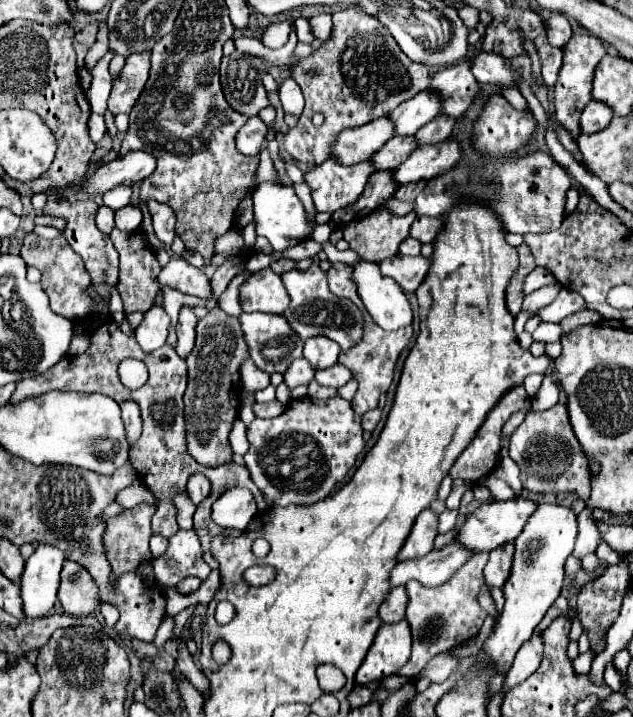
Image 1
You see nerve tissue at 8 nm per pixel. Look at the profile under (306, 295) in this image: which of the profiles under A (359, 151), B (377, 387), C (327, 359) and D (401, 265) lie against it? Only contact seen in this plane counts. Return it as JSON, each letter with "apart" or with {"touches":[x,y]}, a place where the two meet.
{"A":"apart","B":{"touches":[361,335]},"C":{"touches":[326,337]},"D":"apart"}

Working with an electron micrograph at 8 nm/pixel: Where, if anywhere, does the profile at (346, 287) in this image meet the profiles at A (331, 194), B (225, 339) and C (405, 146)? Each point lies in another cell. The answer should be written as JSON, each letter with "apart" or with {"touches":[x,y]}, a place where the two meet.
{"A":"apart","B":"apart","C":"apart"}

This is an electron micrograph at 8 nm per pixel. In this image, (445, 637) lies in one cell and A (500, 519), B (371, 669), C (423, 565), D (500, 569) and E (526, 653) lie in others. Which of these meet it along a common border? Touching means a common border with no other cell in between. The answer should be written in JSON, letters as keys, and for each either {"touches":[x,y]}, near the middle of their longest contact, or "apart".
{"A":{"touches":[480,552]},"B":{"touches":[411,644]},"C":{"touches":[444,582]},"D":{"touches":[484,566]},"E":"apart"}

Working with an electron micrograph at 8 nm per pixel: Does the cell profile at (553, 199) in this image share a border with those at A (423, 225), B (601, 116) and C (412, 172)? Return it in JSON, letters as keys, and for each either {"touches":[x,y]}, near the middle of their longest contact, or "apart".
{"A":{"touches":[430,217]},"B":"apart","C":{"touches":[440,174]}}

